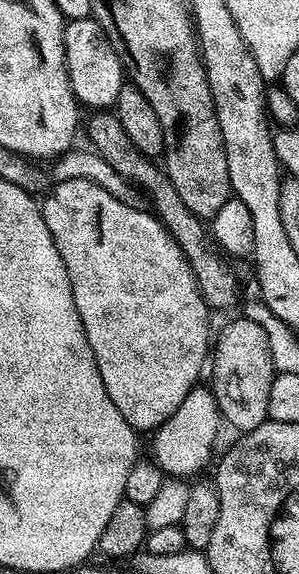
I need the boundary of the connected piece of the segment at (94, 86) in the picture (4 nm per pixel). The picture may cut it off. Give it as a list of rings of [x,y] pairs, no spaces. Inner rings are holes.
[[[73,18],[65,25],[64,63],[68,69],[72,91],[81,107],[93,106],[92,110],[96,112],[115,107],[118,92],[126,85],[126,75],[106,32],[97,24],[95,18]]]

